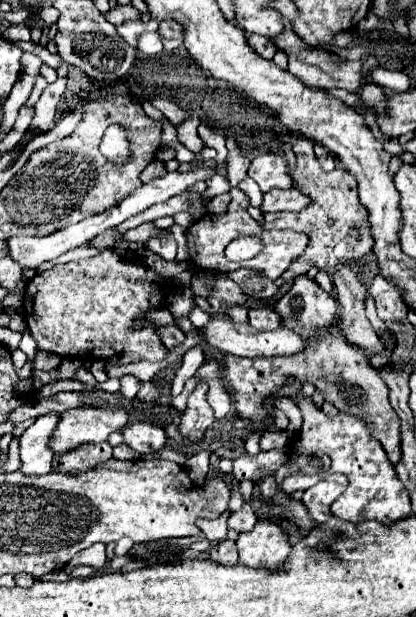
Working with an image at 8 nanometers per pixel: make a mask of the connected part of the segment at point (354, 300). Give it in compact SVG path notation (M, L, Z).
M349 264L343 270L339 270L333 278L341 306L339 328L345 332L351 344L357 344L363 350L377 354L383 352L385 346L381 344L379 336L375 334L375 330L371 328L365 316L367 290L361 282L361 276L363 276L361 268L357 264Z

